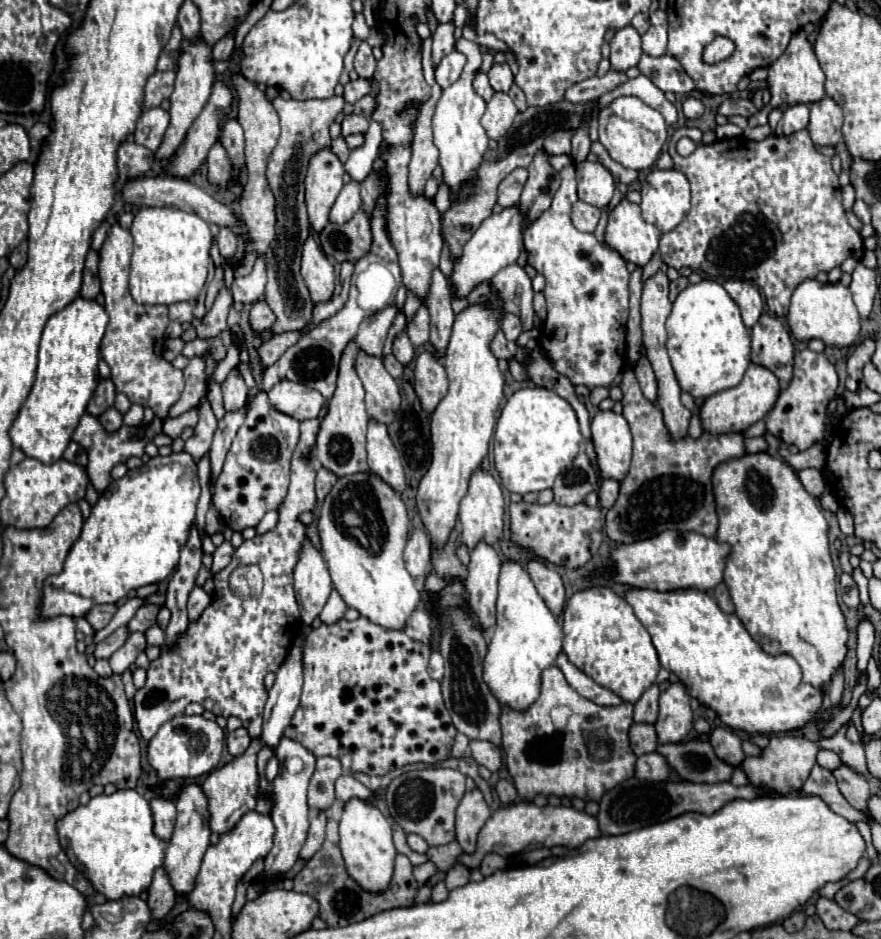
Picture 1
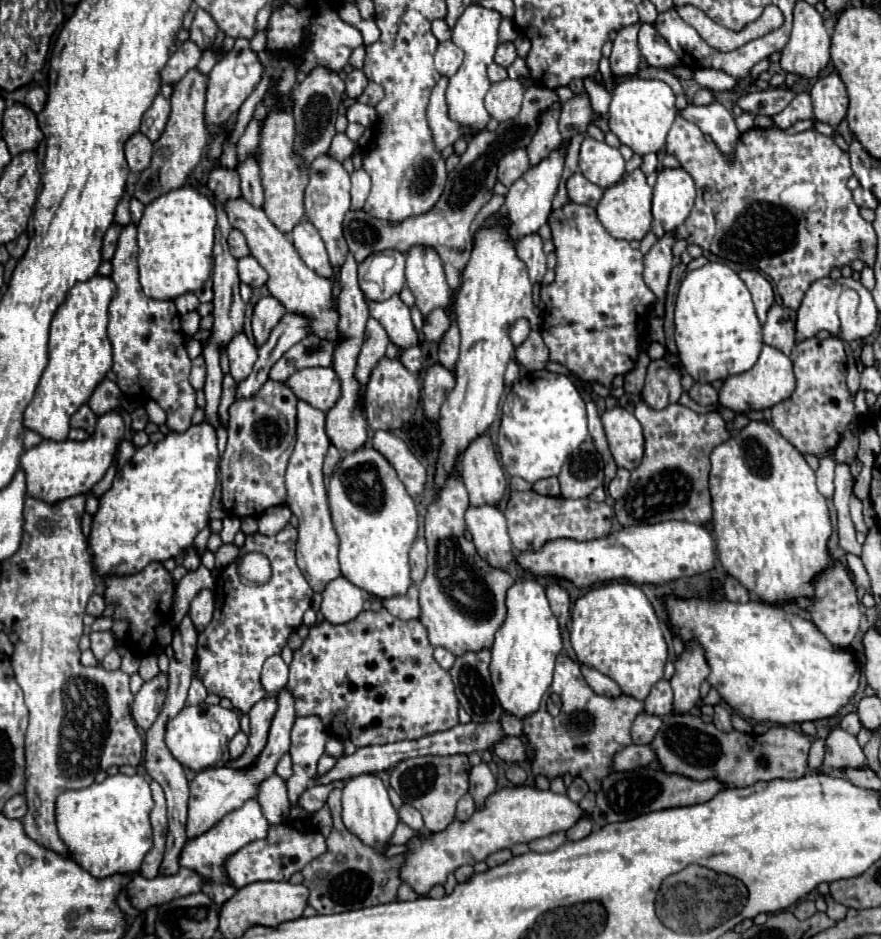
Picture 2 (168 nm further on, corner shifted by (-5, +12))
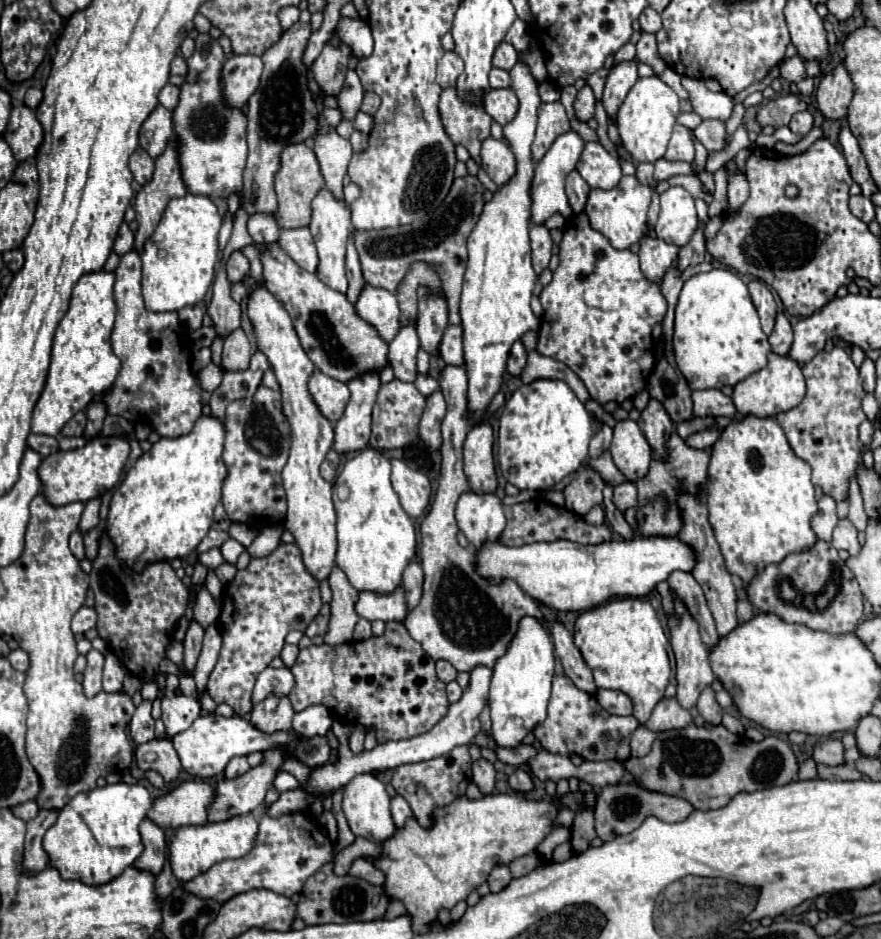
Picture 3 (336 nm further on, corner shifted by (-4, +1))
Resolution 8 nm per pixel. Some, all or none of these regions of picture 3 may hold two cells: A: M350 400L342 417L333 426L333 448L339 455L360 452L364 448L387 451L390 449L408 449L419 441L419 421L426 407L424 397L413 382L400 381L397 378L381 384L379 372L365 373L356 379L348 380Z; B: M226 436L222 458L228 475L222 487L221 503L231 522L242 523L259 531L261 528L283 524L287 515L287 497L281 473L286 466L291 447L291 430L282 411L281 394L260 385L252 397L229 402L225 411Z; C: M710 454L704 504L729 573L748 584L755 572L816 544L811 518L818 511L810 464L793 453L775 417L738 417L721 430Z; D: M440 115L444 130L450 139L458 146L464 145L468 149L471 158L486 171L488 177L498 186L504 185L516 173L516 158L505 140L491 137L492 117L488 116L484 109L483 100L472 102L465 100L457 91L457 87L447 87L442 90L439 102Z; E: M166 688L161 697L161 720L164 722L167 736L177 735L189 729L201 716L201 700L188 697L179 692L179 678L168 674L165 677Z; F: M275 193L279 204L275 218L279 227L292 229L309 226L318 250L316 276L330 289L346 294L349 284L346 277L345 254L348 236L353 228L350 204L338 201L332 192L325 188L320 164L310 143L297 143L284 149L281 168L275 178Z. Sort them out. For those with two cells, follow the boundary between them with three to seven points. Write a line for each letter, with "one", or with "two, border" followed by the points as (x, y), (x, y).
A: two, border (381, 384), (370, 414), (368, 446)
B: one
C: one
D: two, border (489, 136), (480, 145), (479, 158), (481, 165)
E: one
F: two, border (324, 188), (311, 201), (312, 212), (309, 226)

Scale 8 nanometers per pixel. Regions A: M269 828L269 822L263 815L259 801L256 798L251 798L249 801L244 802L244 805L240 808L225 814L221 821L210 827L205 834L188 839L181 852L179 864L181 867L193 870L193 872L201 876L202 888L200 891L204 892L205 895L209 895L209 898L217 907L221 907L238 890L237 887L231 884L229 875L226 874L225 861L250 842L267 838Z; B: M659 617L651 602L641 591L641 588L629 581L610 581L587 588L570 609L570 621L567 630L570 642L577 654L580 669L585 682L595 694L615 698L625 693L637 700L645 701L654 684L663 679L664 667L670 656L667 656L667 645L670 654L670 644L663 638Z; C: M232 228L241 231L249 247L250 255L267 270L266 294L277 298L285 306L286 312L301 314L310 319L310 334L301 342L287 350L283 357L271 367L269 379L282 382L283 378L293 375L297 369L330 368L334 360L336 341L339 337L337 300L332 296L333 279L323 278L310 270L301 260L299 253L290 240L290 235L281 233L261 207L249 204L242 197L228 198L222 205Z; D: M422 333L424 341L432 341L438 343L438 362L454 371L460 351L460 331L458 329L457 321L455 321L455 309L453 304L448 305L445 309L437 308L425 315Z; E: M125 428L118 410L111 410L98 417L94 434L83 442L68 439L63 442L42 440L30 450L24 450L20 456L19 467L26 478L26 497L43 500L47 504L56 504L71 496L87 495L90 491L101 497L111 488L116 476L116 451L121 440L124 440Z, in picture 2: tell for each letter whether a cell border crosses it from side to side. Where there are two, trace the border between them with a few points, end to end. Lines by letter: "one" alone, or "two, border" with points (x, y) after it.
A: one
B: two, border (580, 664), (585, 663), (605, 673), (620, 687), (622, 692)
C: two, border (310, 333), (315, 333), (335, 343)
D: two, border (445, 309), (444, 312), (447, 315), (449, 324), (438, 343)
E: two, border (116, 454), (104, 474), (91, 488), (92, 490)

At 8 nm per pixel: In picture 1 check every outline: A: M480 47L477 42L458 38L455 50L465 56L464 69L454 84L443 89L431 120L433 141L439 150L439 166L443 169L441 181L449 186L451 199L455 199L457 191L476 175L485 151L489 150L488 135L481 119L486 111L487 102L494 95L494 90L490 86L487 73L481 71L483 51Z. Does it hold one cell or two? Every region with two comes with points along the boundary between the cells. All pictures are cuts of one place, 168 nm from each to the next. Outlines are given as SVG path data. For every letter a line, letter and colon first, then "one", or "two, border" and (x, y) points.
A: two, border (481, 71), (473, 78), (472, 87), (486, 102)

